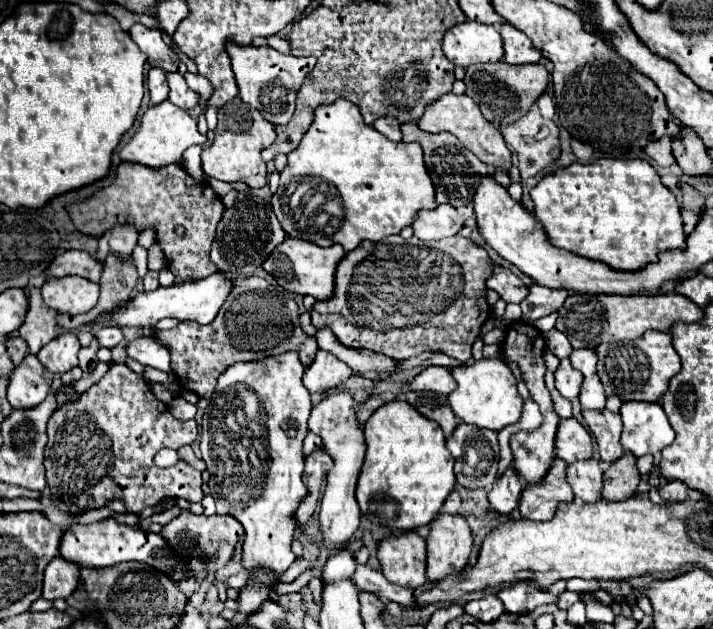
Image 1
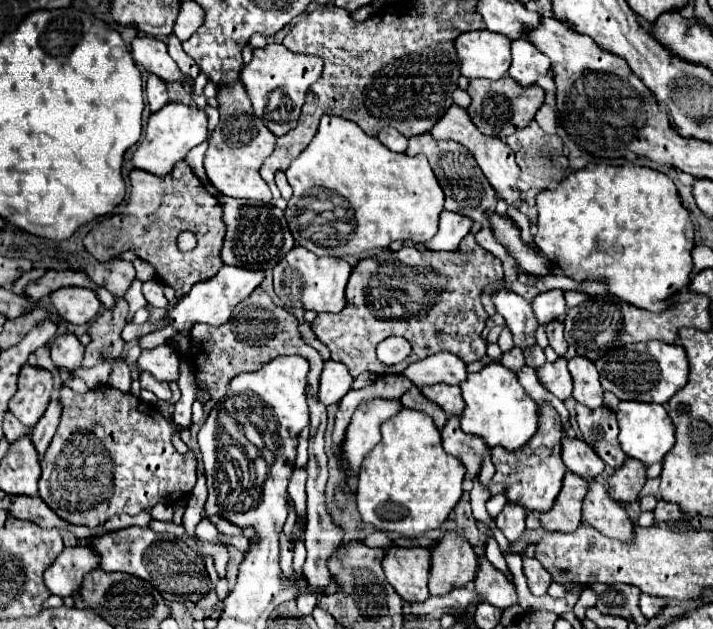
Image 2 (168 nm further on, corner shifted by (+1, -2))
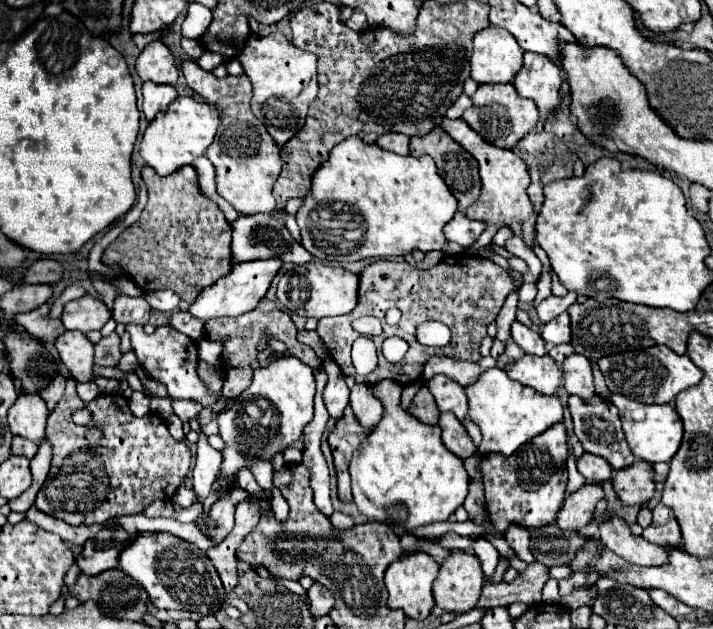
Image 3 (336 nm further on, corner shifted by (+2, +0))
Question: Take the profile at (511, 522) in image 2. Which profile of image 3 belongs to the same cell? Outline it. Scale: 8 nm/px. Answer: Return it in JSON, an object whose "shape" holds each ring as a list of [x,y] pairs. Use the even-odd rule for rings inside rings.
{"shape":[[[512,525],[512,527],[506,531],[504,539],[508,541],[510,549],[516,553],[518,559],[522,559],[522,561],[528,563],[528,565],[536,561],[534,555],[532,555],[532,551],[530,551],[530,531],[528,531],[528,529],[522,529],[520,525]]]}

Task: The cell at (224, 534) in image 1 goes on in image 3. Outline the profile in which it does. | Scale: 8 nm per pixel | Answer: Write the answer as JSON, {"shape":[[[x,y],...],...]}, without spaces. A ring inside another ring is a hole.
{"shape":[[[236,489],[230,495],[224,495],[214,503],[214,507],[211,507],[210,516],[216,521],[216,529],[210,529],[210,537],[214,539],[214,543],[220,543],[232,531],[234,509],[238,501],[242,501],[242,489]]]}

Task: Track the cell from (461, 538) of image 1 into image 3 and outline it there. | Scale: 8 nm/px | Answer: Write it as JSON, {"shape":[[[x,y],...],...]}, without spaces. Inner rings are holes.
{"shape":[[[452,551],[434,581],[436,607],[450,613],[468,613],[476,607],[484,587],[484,573],[476,555]]]}

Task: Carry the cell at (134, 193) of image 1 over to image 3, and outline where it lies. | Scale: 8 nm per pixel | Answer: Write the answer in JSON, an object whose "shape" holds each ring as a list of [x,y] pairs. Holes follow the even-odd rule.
{"shape":[[[144,167],[142,179],[148,187],[148,203],[138,223],[124,229],[120,237],[106,247],[102,263],[108,267],[120,265],[142,293],[172,289],[186,303],[192,303],[202,289],[232,271],[232,227],[216,201],[206,199],[200,191],[194,167],[182,167],[168,177],[160,177],[152,167]]]}

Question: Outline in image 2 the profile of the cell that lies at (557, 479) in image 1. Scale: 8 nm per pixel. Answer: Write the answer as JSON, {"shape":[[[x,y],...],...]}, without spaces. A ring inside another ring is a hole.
{"shape":[[[567,471],[563,487],[549,511],[529,511],[529,529],[551,529],[551,531],[573,531],[581,523],[581,501],[587,493],[587,481]]]}

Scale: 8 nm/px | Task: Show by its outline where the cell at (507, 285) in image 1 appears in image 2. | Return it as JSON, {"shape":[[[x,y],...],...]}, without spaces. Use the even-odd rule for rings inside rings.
{"shape":[[[501,289],[493,293],[493,303],[497,307],[497,313],[505,317],[505,323],[513,333],[515,345],[517,347],[535,345],[533,333],[537,329],[537,321],[531,303],[511,289]]]}

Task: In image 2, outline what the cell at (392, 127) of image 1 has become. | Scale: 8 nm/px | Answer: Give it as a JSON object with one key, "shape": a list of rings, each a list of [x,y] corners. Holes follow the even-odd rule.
{"shape":[[[385,127],[379,131],[379,141],[389,147],[391,151],[397,151],[397,153],[403,153],[407,149],[407,137],[401,135],[399,131],[393,131],[393,127]]]}

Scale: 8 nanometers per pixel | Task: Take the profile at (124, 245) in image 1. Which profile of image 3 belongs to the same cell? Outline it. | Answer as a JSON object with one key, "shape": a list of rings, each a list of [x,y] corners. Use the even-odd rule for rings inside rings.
{"shape":[[[120,295],[114,301],[112,317],[116,323],[122,323],[122,325],[128,325],[128,323],[146,325],[148,317],[150,317],[150,305],[144,301],[144,297]]]}

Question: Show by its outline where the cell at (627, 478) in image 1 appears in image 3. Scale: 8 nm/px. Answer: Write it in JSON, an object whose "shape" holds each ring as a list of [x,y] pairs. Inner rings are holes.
{"shape":[[[636,461],[634,465],[616,471],[612,485],[624,505],[642,505],[654,497],[654,469],[646,461]]]}

